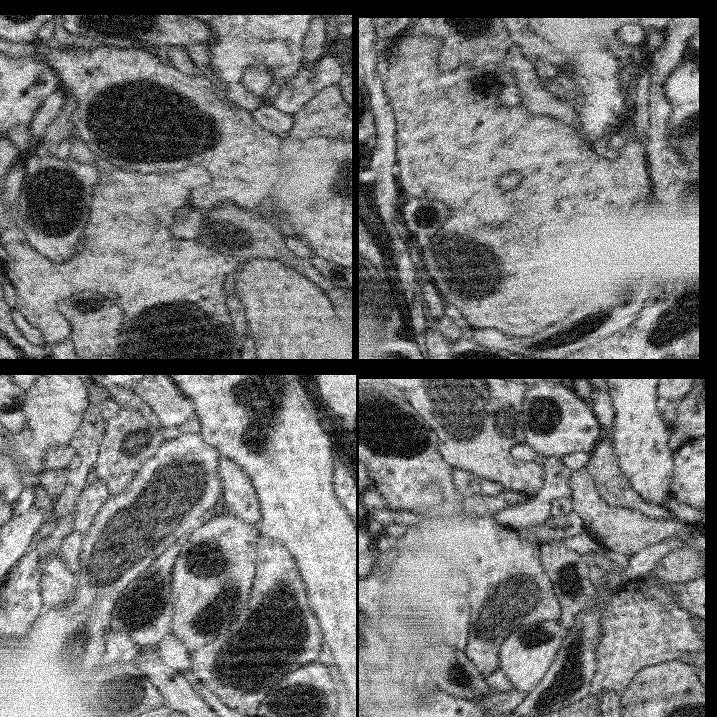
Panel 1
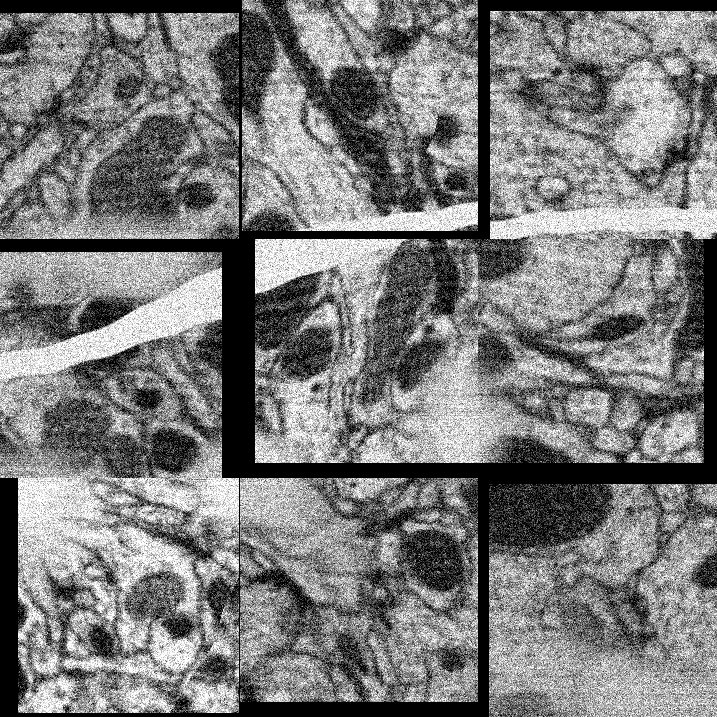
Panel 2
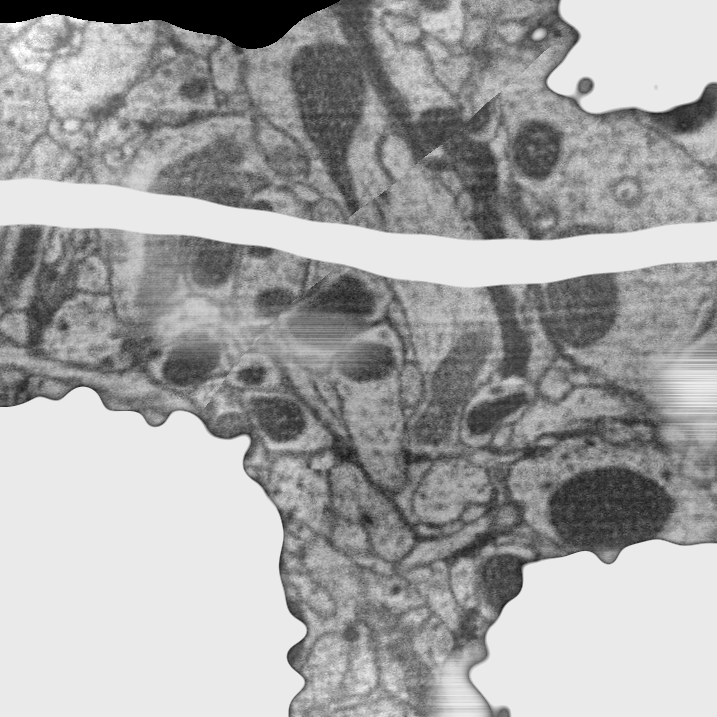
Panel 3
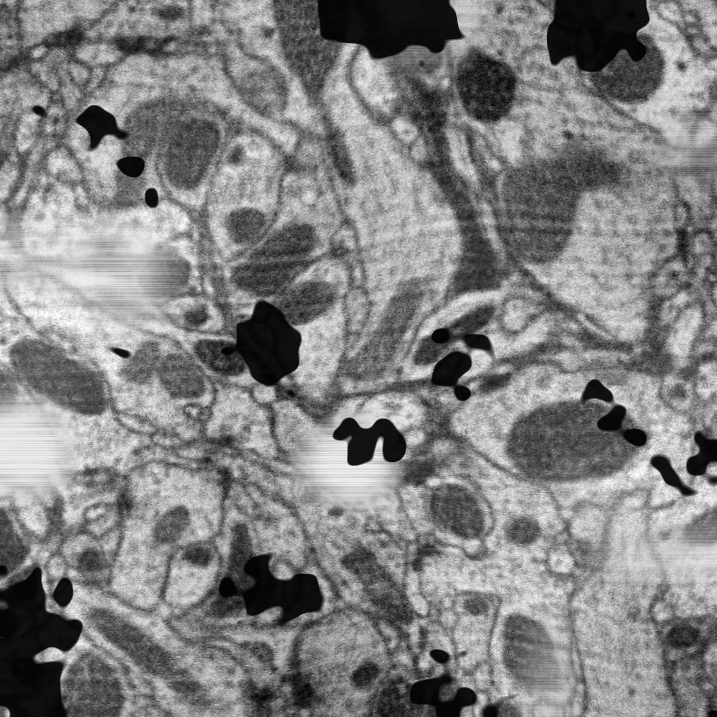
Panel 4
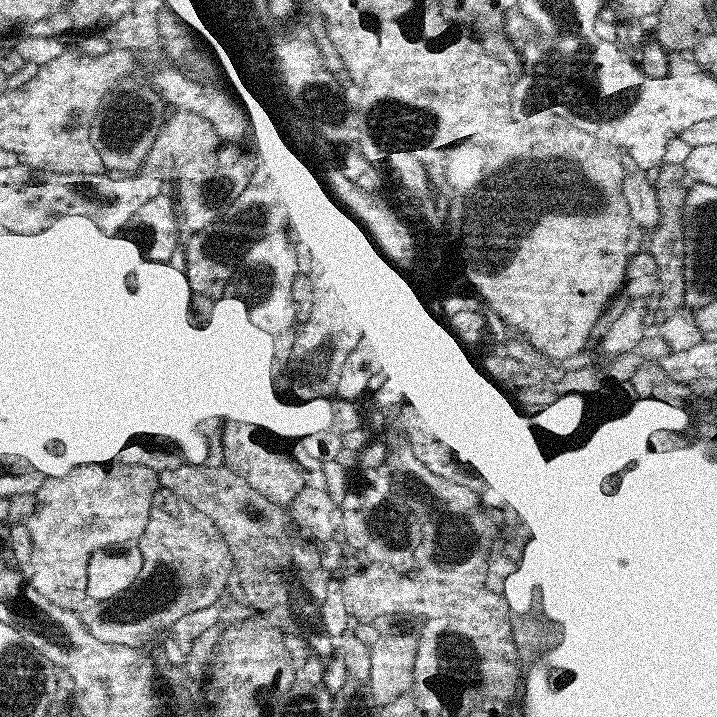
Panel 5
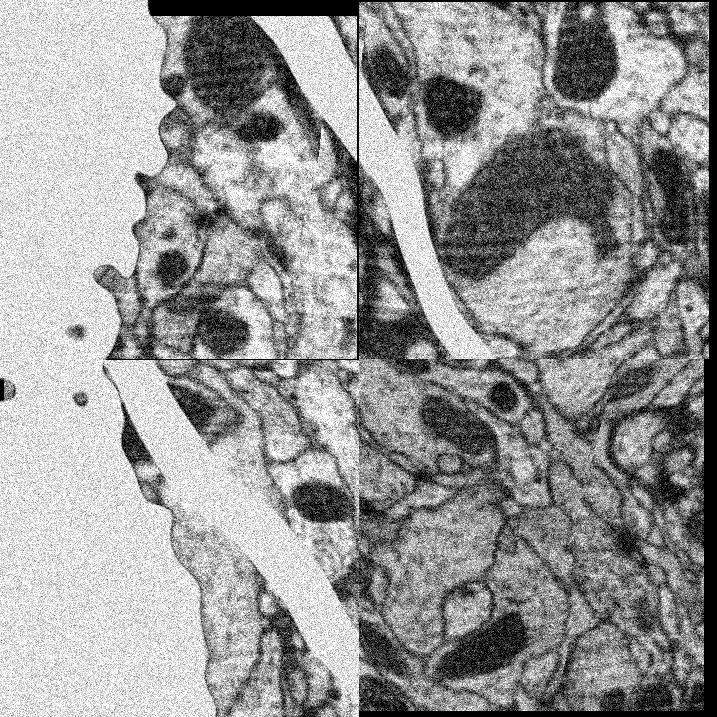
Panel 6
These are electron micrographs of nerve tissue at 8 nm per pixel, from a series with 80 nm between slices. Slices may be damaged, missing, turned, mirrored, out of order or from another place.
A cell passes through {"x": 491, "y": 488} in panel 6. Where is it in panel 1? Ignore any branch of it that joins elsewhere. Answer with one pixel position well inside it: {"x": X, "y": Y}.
{"x": 508, "y": 587}

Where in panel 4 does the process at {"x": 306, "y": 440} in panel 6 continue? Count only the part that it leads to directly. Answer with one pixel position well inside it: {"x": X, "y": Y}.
{"x": 595, "y": 436}

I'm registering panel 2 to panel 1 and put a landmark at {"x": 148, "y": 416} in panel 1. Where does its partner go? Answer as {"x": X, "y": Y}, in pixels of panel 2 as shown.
{"x": 138, "y": 70}

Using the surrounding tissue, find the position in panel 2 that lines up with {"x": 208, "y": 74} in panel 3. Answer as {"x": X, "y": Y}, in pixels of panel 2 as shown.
{"x": 142, "y": 67}

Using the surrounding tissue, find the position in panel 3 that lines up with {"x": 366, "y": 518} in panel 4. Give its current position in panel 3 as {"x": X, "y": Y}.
{"x": 417, "y": 598}

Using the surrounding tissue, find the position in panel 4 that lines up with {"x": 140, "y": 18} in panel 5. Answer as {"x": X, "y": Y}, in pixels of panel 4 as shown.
{"x": 193, "y": 34}

